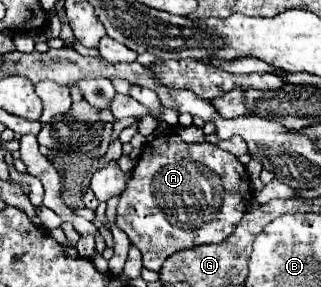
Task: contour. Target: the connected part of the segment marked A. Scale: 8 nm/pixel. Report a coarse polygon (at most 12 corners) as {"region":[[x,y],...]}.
{"region":[[176,133],[142,149],[116,225],[158,271],[224,241],[246,167]]}

